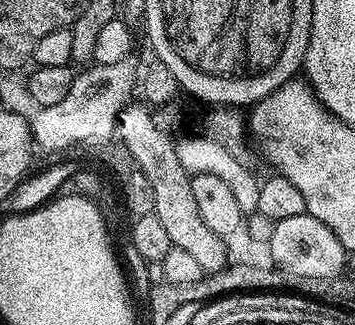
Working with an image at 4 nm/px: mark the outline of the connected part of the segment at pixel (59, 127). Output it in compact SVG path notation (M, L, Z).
M132 62L116 63L115 65L88 66L82 73L74 74L71 89L67 89L69 98L65 102L58 101L56 105L47 105L34 110L31 120L36 124L38 142L42 147L65 147L66 143L77 142L83 138L104 138L113 126L113 114L121 100L135 91L133 85Z

